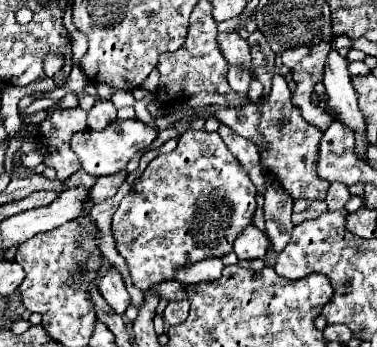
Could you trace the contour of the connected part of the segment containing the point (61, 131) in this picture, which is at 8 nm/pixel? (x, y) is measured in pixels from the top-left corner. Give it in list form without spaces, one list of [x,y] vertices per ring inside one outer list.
[[[52,109],[48,113],[48,117],[38,123],[38,141],[36,141],[36,151],[42,151],[42,143],[46,147],[46,157],[48,161],[44,161],[46,167],[52,167],[56,171],[56,177],[60,181],[66,181],[72,173],[76,173],[80,169],[80,161],[76,161],[74,151],[70,149],[70,137],[76,132],[87,129],[87,112],[82,109]]]

